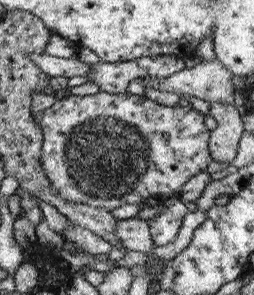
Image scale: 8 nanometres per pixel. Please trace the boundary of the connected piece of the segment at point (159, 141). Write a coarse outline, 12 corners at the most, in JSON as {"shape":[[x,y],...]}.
{"shape":[[65,96],[41,165],[75,204],[177,195],[212,162],[190,105]]}

